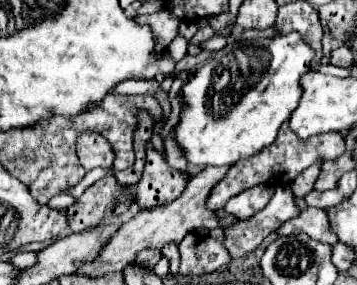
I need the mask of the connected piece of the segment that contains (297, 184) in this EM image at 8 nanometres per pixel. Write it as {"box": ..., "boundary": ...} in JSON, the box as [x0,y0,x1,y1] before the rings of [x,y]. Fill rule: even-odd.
{"box":[290,163,322,197],"boundary":[[[314,163],[312,167],[304,169],[304,173],[300,173],[300,175],[290,183],[290,189],[294,191],[294,195],[304,197],[306,191],[312,191],[312,189],[314,189],[314,183],[316,183],[316,179],[318,179],[318,175],[320,175],[320,167],[322,167],[322,163]]]}

